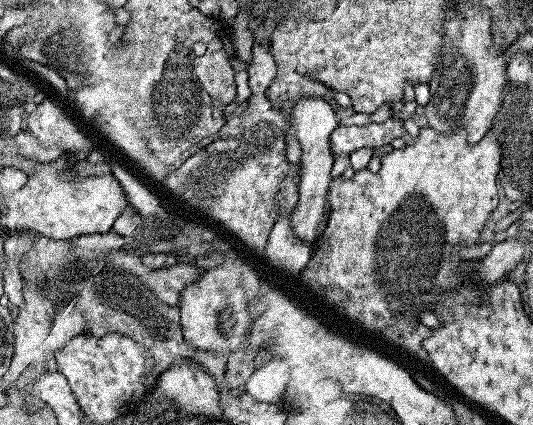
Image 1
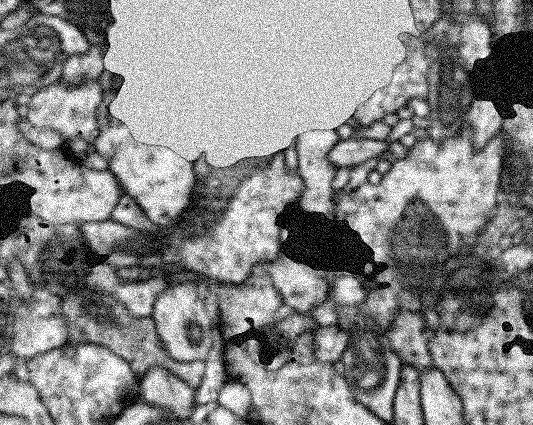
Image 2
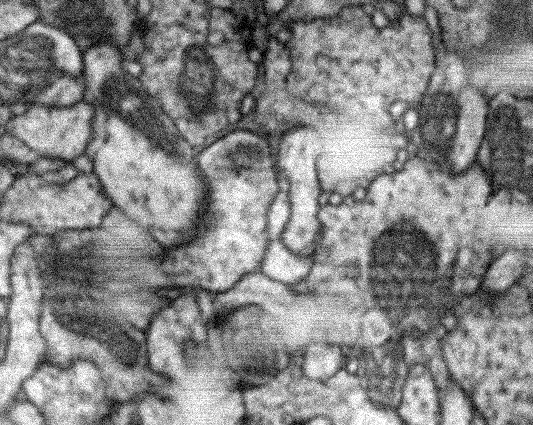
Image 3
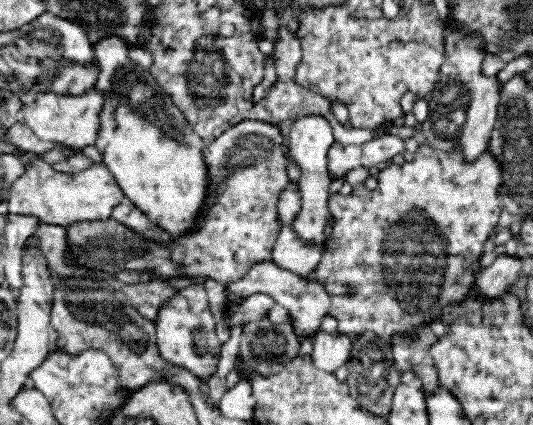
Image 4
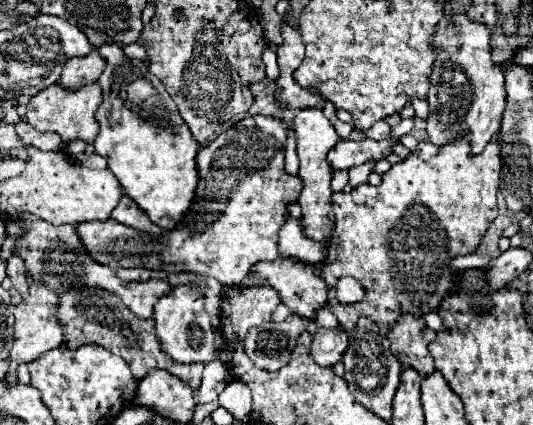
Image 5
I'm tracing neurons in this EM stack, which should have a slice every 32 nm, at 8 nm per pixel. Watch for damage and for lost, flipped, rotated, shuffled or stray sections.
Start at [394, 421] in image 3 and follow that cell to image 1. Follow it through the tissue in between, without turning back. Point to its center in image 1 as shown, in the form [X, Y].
[326, 343]

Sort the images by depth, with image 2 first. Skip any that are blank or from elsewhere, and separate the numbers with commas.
2, 5, 1, 4, 3

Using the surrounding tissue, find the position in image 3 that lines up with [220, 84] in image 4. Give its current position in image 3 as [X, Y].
[210, 93]

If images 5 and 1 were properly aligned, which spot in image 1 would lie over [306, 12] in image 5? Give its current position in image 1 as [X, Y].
[279, 30]

